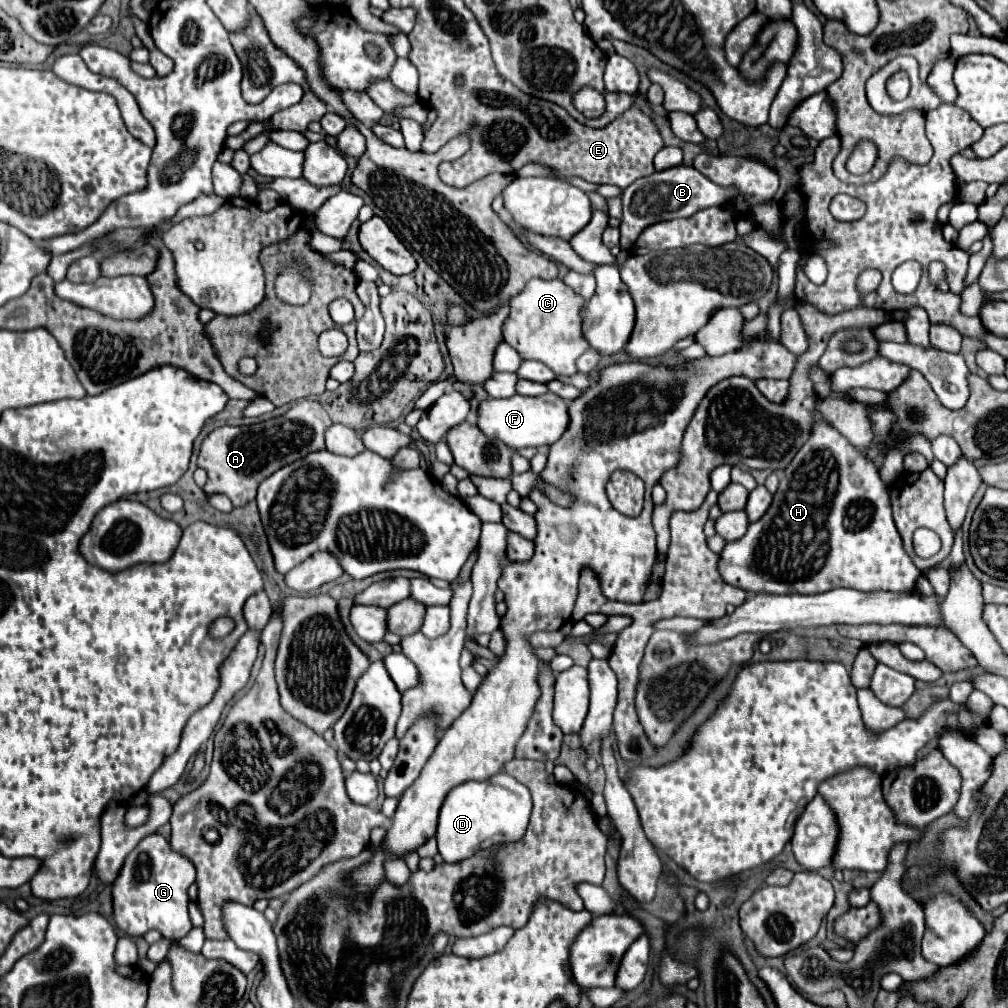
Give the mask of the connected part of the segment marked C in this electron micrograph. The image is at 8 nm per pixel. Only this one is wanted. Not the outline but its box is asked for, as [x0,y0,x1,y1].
[503,280,589,376]

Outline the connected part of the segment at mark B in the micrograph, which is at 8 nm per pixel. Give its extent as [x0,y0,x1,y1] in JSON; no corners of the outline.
[621,166,733,250]

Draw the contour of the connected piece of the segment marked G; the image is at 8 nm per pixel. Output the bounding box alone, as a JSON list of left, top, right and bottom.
[111,834,193,942]

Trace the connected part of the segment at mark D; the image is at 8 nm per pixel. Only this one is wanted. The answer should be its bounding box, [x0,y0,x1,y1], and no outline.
[435,772,531,862]

